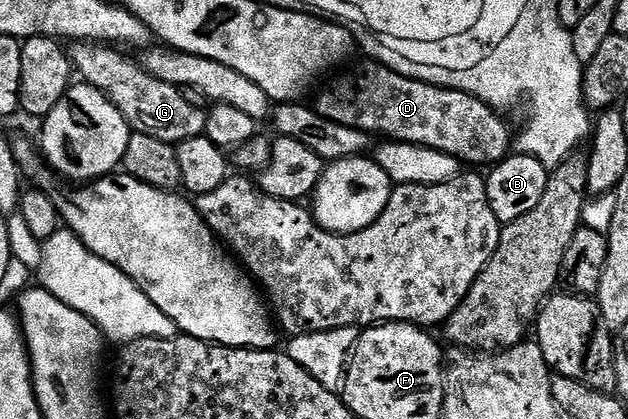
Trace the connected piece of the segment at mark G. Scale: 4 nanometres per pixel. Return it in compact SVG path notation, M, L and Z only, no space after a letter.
M77 41L68 48L76 74L104 93L113 102L115 109L123 113L133 131L147 133L147 137L174 145L205 134L207 111L204 106L196 107L182 88L173 87L167 81L159 81L159 77L147 73L138 60L136 63L117 51L120 50L92 41Z

